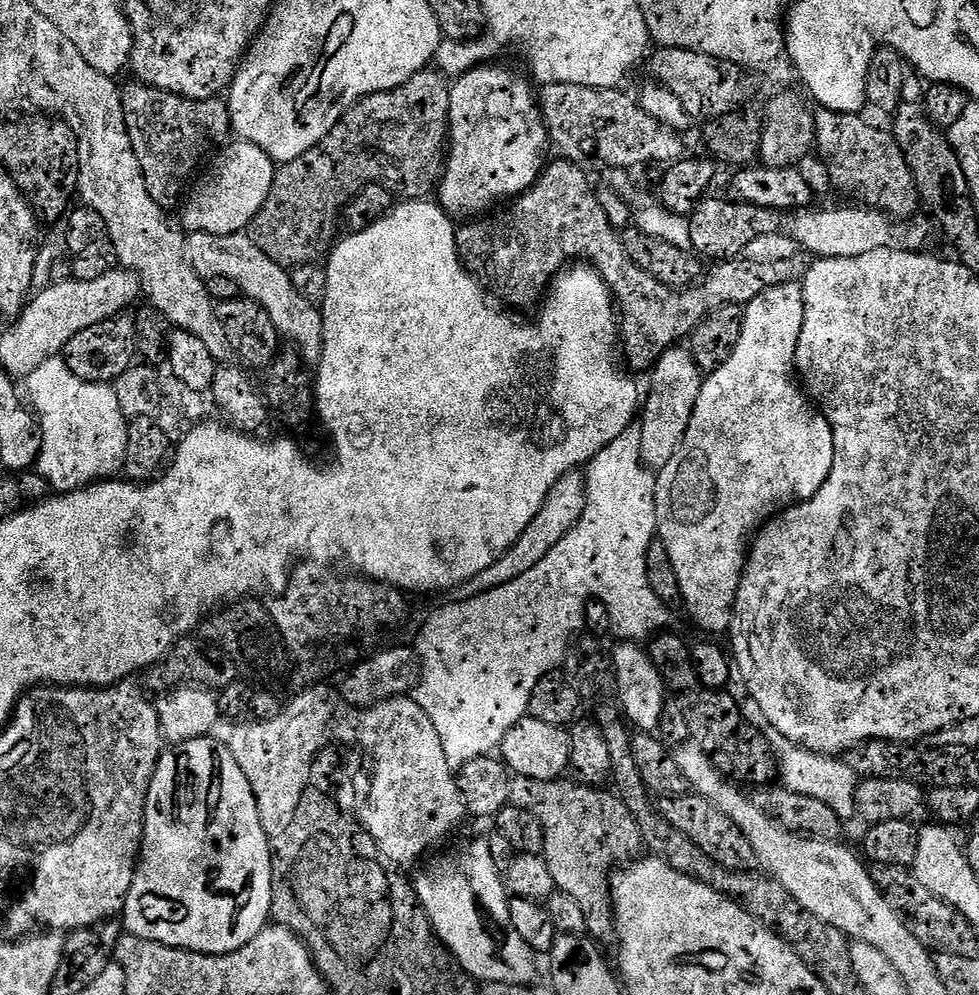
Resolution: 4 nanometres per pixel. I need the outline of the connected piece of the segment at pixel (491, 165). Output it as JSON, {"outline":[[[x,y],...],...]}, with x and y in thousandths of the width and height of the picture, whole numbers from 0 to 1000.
{"outline":[[[507,66],[481,68],[476,74],[465,77],[458,89],[457,140],[460,144],[456,149],[456,164],[447,182],[447,204],[462,219],[486,219],[506,210],[510,201],[519,203],[532,197],[552,180],[552,175],[558,168],[556,148],[559,150],[562,142],[544,85],[519,68],[503,67]]]}

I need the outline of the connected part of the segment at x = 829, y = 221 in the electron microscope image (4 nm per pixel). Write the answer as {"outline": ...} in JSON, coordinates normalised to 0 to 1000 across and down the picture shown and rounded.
{"outline":[[[880,207],[878,209],[842,209],[839,213],[830,211],[817,211],[806,216],[803,237],[810,241],[814,250],[822,249],[829,259],[868,259],[876,255],[887,255],[889,251],[898,249],[912,249],[922,253],[939,253],[948,241],[948,229],[944,225],[927,225],[926,220],[904,217],[902,213],[890,211]]]}

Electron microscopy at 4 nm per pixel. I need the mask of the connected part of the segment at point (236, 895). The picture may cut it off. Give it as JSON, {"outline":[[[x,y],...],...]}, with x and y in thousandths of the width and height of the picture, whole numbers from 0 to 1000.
{"outline":[[[172,755],[162,761],[150,796],[145,879],[133,890],[131,901],[127,903],[125,922],[131,932],[128,934],[142,945],[157,946],[193,957],[231,960],[251,950],[274,928],[273,881],[266,878],[266,874],[251,874],[251,866],[235,866],[235,838],[241,825],[235,820],[221,820],[221,812],[225,812],[229,804],[217,804],[217,800],[208,803],[208,816],[215,816],[215,820],[208,820],[208,828],[196,828],[196,824],[204,824],[202,817],[176,816],[176,796],[180,796],[180,792],[176,792],[176,780],[180,780],[176,772],[180,772],[180,764],[175,762]]]}

